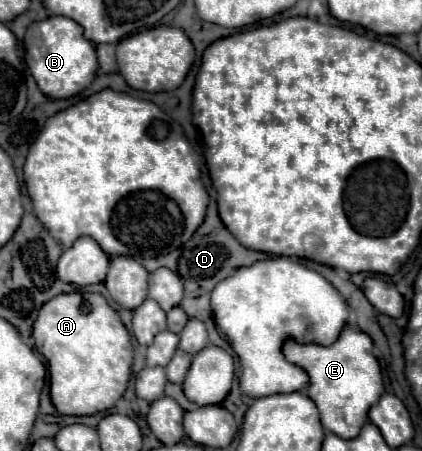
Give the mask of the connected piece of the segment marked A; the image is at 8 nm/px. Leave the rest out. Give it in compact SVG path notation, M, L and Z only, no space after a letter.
M63 293L47 301L39 309L39 315L33 323L33 339L35 339L35 349L47 359L49 381L51 381L51 401L61 415L95 415L95 413L107 411L125 393L129 375L131 375L131 363L133 363L131 339L117 311L105 301L103 295Z

